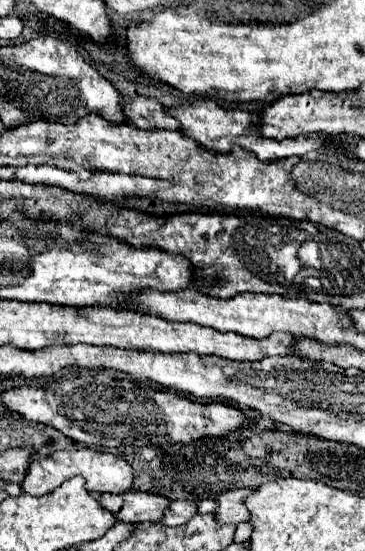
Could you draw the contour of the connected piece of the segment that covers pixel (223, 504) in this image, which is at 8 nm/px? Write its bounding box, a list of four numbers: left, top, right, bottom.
[214,489,252,525]

